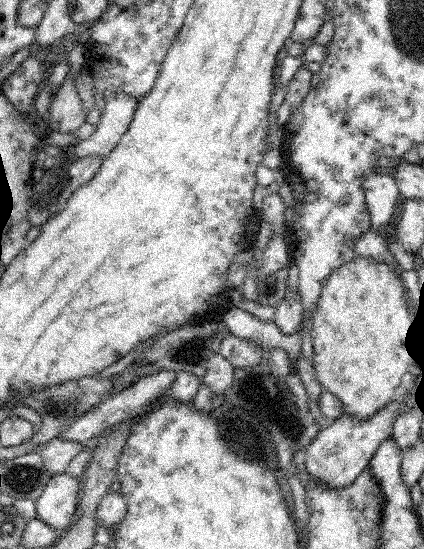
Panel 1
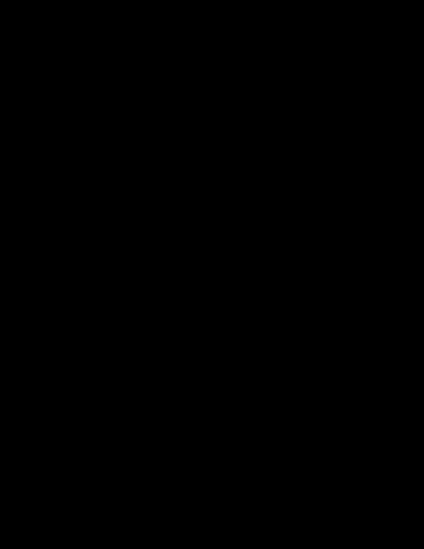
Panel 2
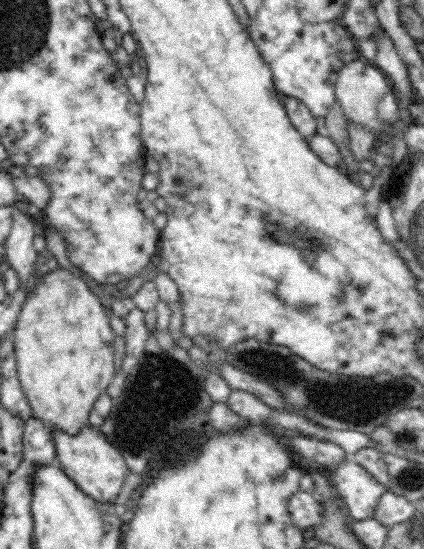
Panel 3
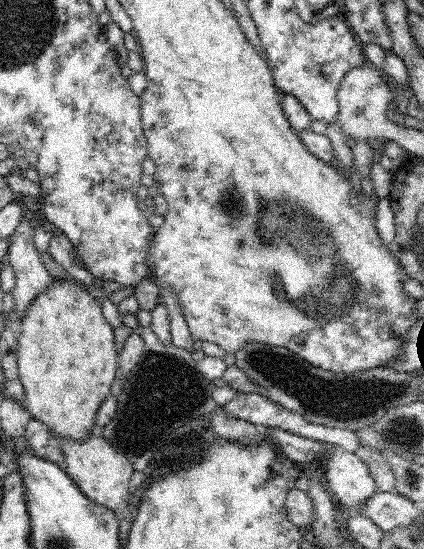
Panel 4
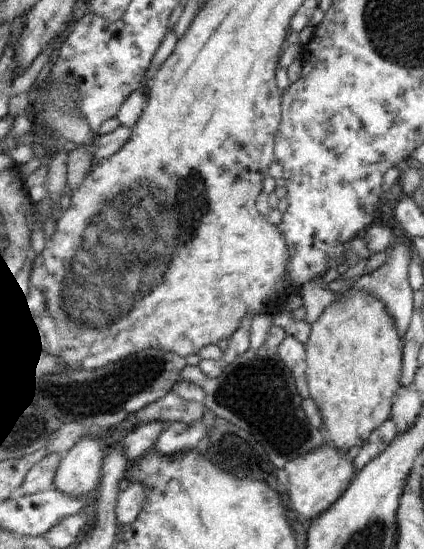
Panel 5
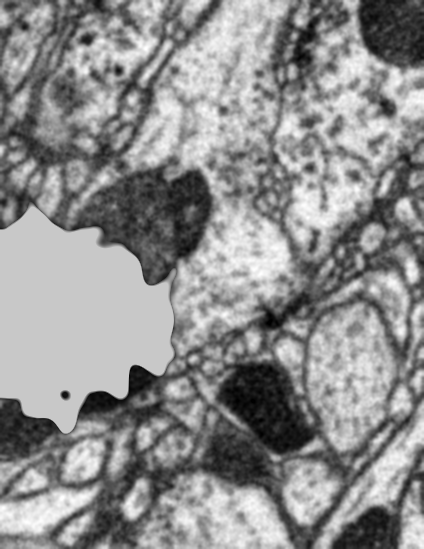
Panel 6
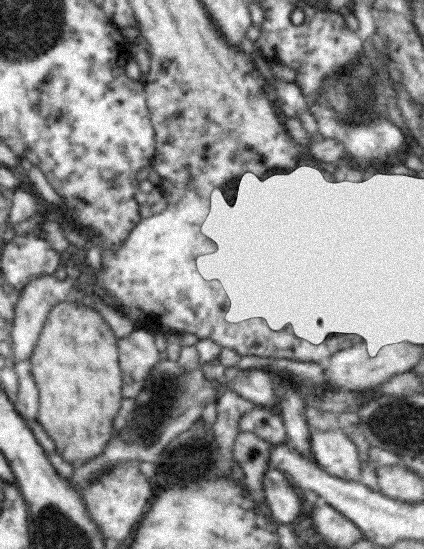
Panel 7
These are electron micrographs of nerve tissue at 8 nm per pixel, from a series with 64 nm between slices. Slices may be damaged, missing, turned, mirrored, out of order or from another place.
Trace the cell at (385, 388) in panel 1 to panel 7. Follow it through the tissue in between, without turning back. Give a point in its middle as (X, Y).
(75, 363)

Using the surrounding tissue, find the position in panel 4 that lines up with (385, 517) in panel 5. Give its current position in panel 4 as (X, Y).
(38, 517)

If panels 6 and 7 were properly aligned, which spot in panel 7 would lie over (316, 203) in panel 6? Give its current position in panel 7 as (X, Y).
(107, 203)

